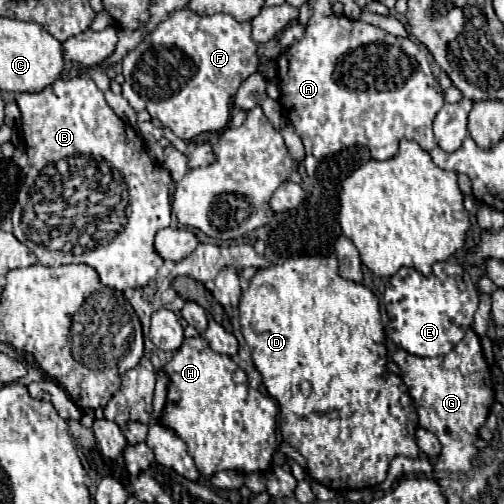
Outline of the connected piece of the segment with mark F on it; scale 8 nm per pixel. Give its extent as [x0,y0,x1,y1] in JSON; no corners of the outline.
[122,7,256,141]

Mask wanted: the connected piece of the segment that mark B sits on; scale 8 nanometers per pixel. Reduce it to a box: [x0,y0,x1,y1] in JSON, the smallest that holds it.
[12,75,172,291]

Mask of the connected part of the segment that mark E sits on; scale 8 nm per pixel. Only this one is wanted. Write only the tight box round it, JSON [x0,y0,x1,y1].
[384,261,478,357]

